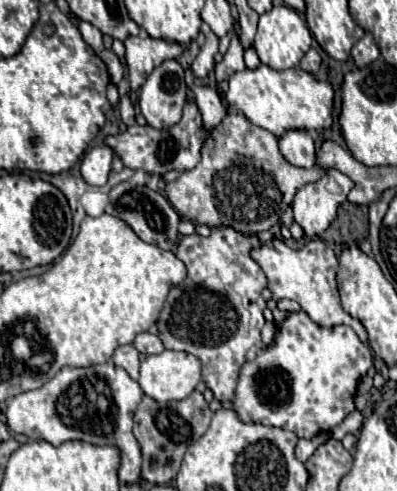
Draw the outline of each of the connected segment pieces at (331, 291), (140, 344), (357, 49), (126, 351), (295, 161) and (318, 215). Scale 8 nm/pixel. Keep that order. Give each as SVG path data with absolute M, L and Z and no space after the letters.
M271 240L267 244L261 244L261 248L253 250L253 258L263 268L265 276L269 280L267 288L273 292L275 302L283 300L283 298L295 300L309 314L309 318L313 322L317 322L319 326L331 328L331 326L345 324L345 326L351 326L355 330L355 334L359 336L361 342L367 342L367 338L365 338L367 332L365 332L363 324L359 320L351 318L341 306L339 292L337 292L337 282L335 282L337 256L321 240L309 240L299 250L289 248L283 240Z
M149 332L139 334L139 336L133 340L133 346L135 346L141 354L145 354L145 356L149 356L149 354L161 354L161 352L165 350L163 344L161 344L161 340L159 340L157 336L149 334Z
M369 32L357 42L357 46L353 46L351 56L353 56L353 60L355 60L355 64L359 68L369 66L373 60L379 58L379 48L377 48L377 44L375 44L375 40L373 40L373 36Z
M129 344L129 346L119 346L113 354L113 362L121 366L133 380L139 378L139 352Z
M291 130L279 138L279 150L283 158L297 168L315 166L315 144L307 132Z
M327 168L317 182L307 184L297 192L293 214L295 222L305 230L305 236L319 236L329 228L339 206L347 202L347 194L353 186L355 184L345 174Z

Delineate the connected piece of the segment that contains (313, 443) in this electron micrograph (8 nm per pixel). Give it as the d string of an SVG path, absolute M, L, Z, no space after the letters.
M321 434L321 438L315 438L315 440L299 440L297 446L295 446L295 456L299 462L307 462L307 458L315 452L315 448L327 440L327 434Z

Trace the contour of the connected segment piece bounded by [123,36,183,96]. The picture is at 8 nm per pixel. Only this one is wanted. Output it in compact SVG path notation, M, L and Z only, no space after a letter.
M129 36L123 44L125 44L125 62L129 70L133 96L137 94L139 86L145 82L153 66L159 66L165 58L175 58L183 52L179 44L171 44L167 40L155 40L155 38L151 40L149 36L145 38Z

